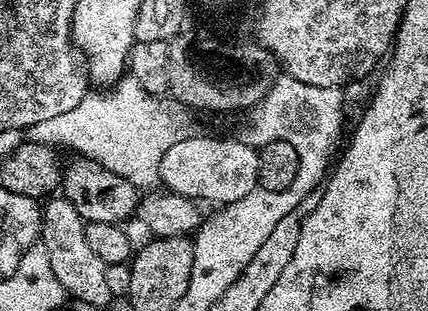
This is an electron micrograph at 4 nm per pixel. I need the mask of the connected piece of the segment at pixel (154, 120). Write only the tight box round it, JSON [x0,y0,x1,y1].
[27,78,186,189]

